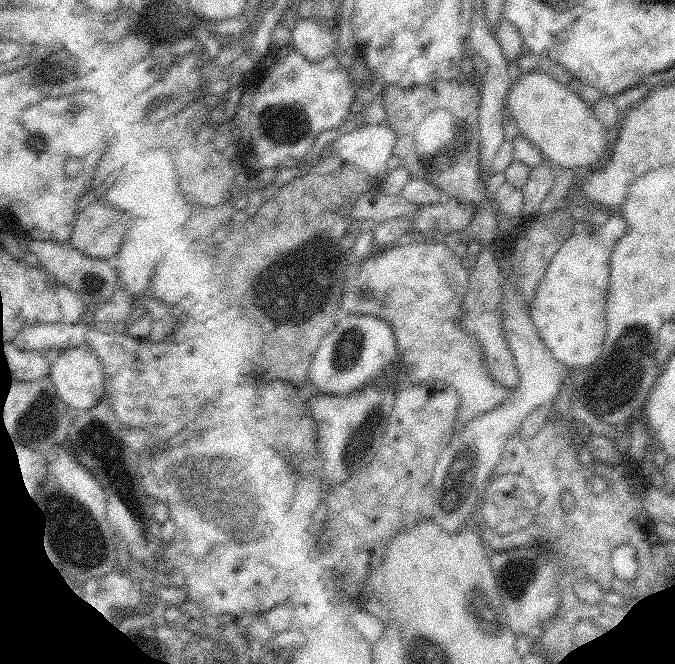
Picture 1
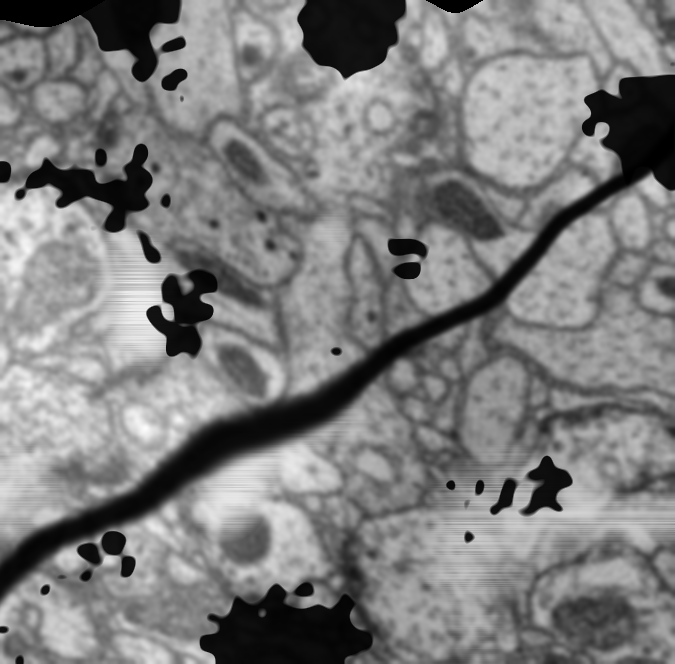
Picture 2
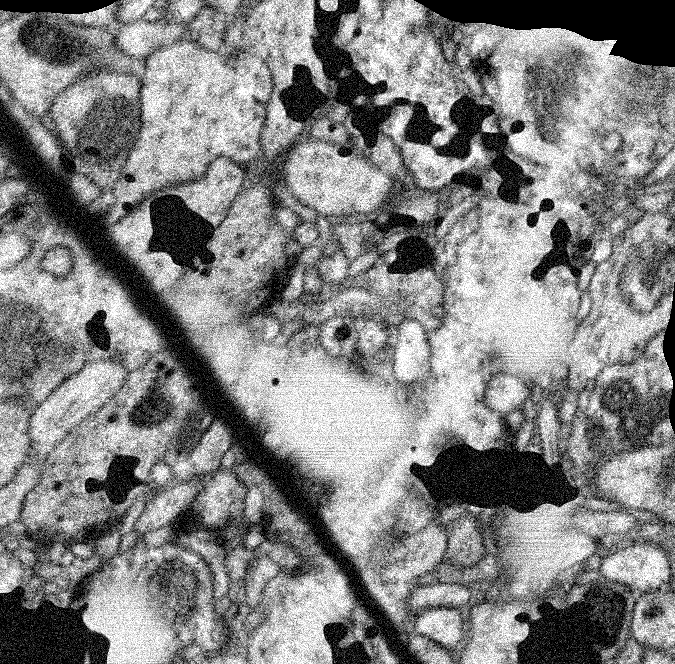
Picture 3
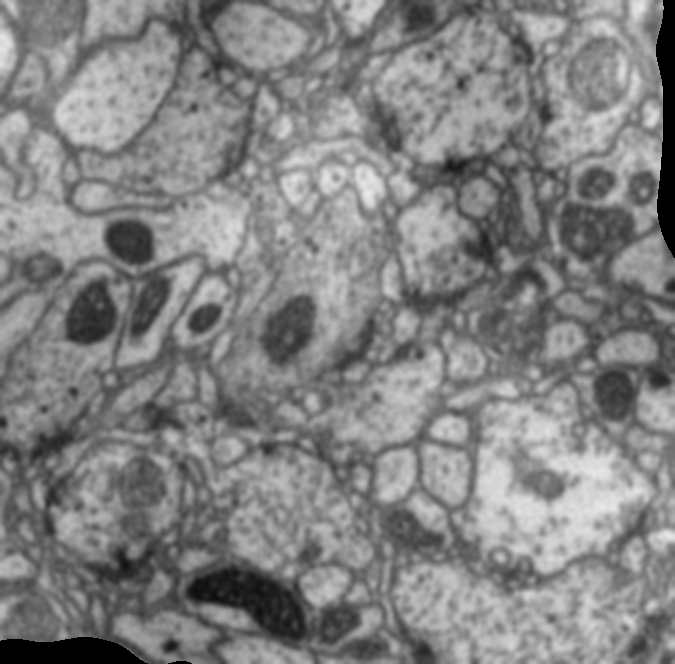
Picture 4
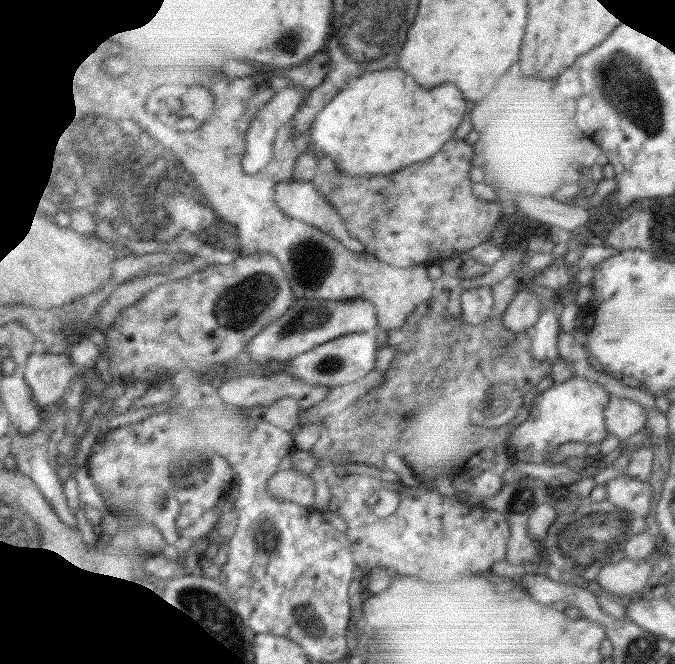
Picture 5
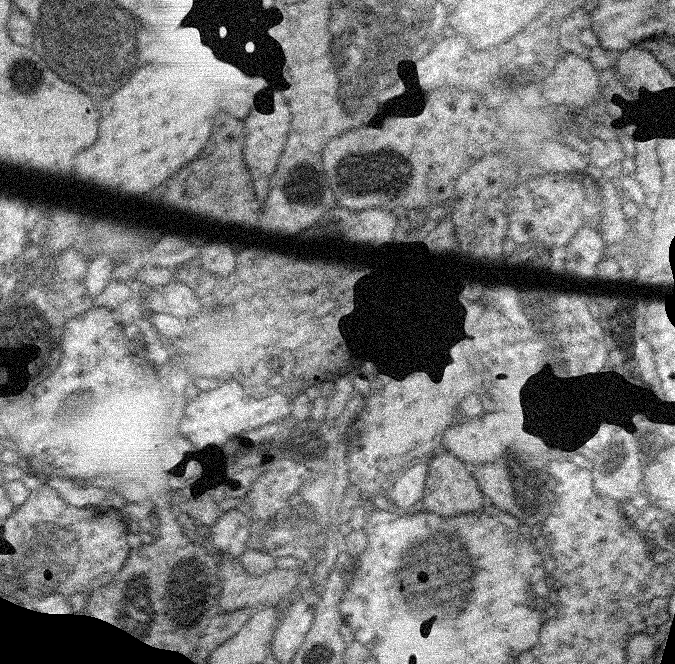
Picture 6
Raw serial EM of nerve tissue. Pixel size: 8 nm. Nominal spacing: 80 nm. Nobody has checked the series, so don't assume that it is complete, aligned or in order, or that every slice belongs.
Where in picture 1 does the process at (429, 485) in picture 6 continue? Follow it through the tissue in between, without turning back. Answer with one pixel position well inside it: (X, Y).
(98, 231)

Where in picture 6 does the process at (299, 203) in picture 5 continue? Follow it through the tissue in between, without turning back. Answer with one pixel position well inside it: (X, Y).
(267, 126)

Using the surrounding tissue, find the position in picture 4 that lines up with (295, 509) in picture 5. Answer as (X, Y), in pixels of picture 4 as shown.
(250, 454)

